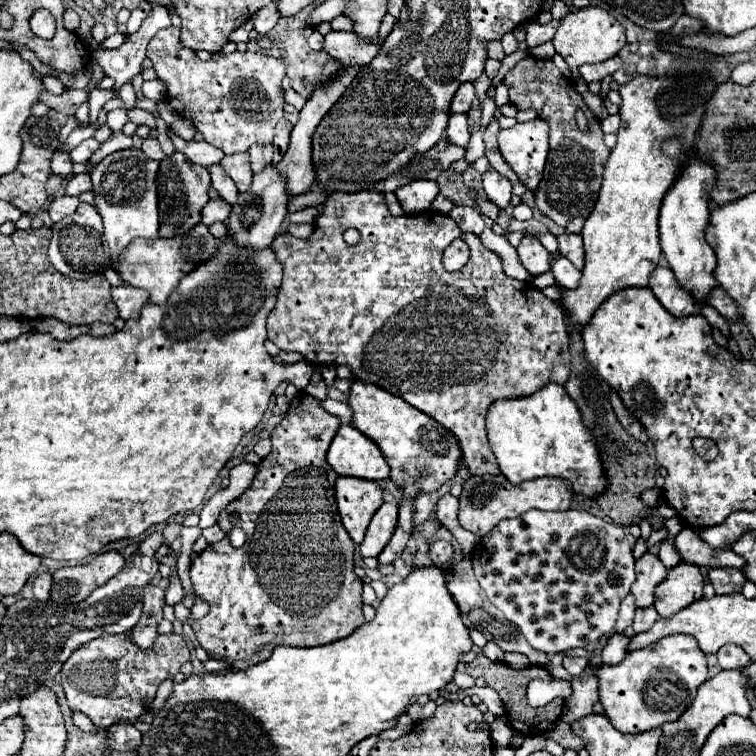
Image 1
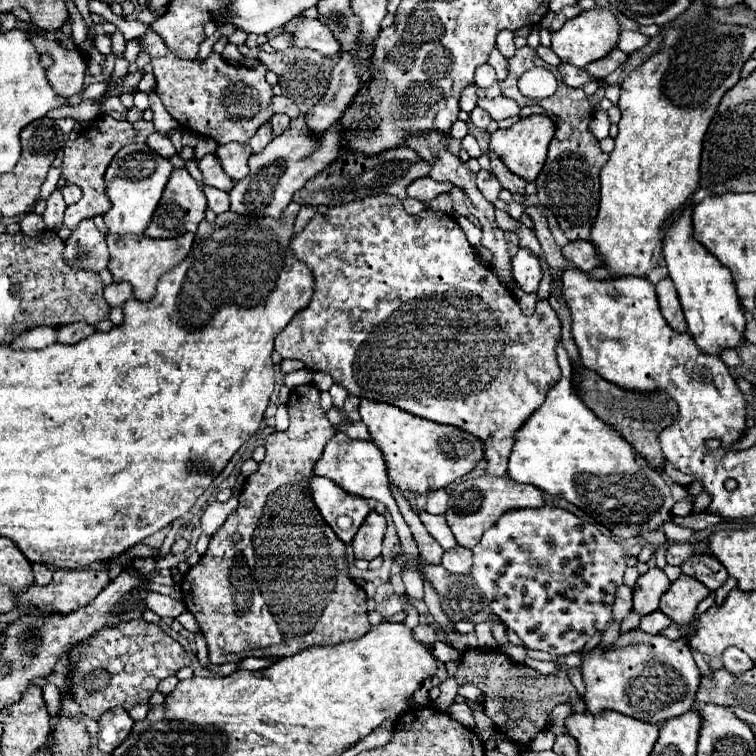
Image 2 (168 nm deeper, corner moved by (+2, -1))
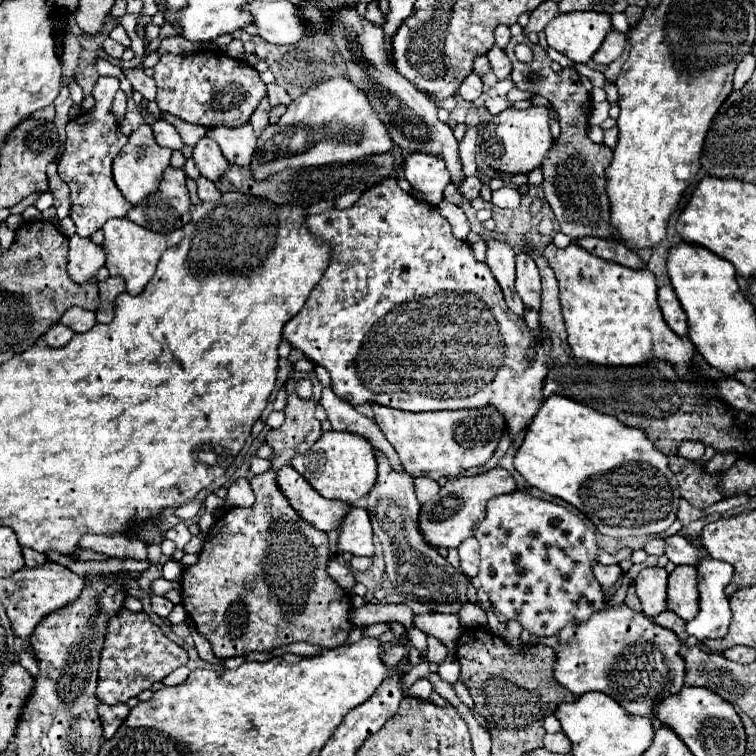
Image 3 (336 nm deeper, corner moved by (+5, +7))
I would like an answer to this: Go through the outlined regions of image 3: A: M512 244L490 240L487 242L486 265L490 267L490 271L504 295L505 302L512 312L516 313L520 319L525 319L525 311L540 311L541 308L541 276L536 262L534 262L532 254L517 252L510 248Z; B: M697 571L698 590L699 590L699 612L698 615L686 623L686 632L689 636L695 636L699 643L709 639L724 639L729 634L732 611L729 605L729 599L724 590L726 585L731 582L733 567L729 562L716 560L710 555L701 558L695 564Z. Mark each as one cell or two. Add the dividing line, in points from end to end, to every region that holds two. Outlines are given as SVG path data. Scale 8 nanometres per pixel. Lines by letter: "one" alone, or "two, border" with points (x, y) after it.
A: two, border (516, 251), (514, 255), (514, 286), (520, 301), (526, 309)
B: one

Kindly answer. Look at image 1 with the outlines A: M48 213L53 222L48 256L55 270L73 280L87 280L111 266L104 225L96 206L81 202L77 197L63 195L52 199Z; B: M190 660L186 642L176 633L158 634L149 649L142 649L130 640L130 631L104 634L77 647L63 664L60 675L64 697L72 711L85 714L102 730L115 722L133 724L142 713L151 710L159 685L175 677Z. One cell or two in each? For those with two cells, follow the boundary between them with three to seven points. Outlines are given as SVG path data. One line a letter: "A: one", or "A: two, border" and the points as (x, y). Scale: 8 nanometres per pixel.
A: two, border (81, 202), (71, 214), (53, 224)
B: one

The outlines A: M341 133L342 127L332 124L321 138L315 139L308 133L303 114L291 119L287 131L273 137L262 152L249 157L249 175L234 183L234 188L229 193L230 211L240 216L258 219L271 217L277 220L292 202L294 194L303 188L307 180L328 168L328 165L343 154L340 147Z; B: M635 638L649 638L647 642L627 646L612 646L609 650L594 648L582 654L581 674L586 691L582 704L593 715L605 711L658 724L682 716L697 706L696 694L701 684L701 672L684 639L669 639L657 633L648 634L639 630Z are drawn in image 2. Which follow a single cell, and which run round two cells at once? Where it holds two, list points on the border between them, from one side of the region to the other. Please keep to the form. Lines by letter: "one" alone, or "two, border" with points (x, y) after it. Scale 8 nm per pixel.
A: one
B: one

